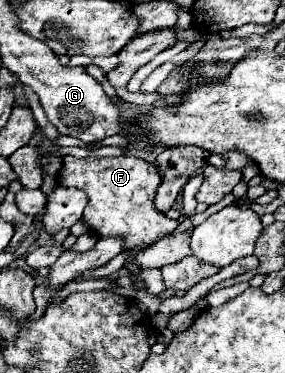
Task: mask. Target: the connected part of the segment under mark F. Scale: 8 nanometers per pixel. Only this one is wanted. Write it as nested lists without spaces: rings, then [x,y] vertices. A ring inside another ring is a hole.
[[[66,155],[58,173],[58,183],[66,187],[78,187],[88,195],[84,219],[90,223],[92,233],[100,237],[122,235],[126,237],[126,249],[132,249],[142,243],[152,245],[158,237],[164,237],[178,227],[178,221],[166,219],[154,207],[154,197],[160,181],[160,173],[152,163],[126,155],[102,159],[78,159]]]

